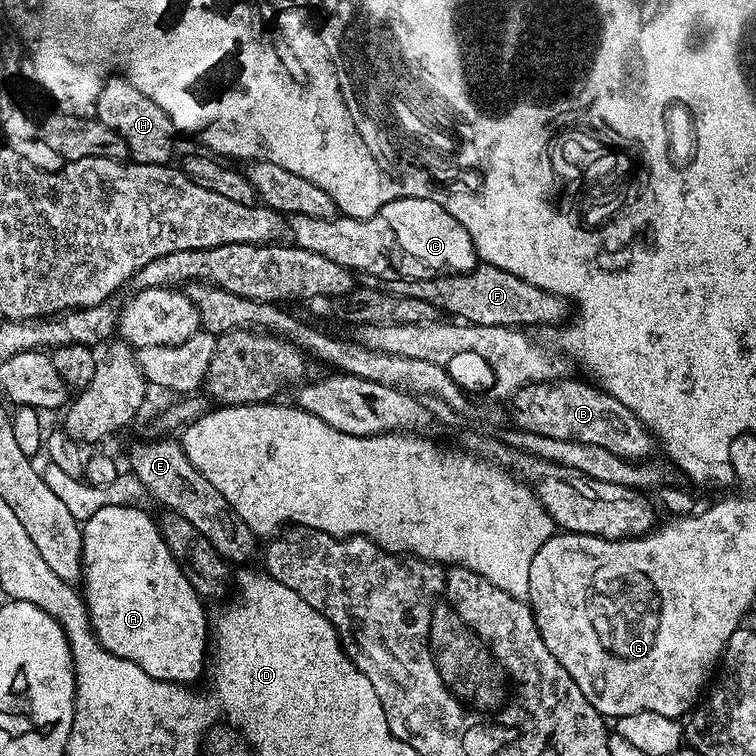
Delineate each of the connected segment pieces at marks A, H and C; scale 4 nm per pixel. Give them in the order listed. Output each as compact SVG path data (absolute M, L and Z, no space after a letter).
M107 504L102 506L90 519L83 521L82 531L84 534L84 570L82 573L82 585L84 584L84 600L88 603L88 616L93 637L108 651L118 658L126 658L130 662L138 664L150 678L155 680L171 680L180 686L195 685L195 680L205 675L206 657L210 652L210 616L204 613L205 601L186 582L186 574L178 570L178 562L166 550L166 542L160 533L160 525L155 519L151 520L140 506L129 506L127 504Z
M119 74L112 76L102 86L96 99L94 109L95 119L102 122L102 126L110 126L118 138L128 147L128 156L137 164L168 164L172 156L172 136L174 129L170 118L166 118L166 110L157 106L126 79Z
M421 195L418 198L403 196L386 202L378 210L378 214L365 220L350 218L343 214L337 214L330 220L306 218L306 214L298 214L291 217L290 232L296 235L295 247L314 250L314 254L322 254L322 258L330 258L330 262L338 262L338 266L346 266L354 274L365 272L368 276L385 276L388 280L394 279L395 276L401 276L401 281L404 282L432 280L436 276L468 272L478 263L476 247L462 222L458 222L458 218L450 215L443 204Z

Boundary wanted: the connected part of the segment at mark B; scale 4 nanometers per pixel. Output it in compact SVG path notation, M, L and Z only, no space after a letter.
M561 378L546 384L527 384L510 397L510 420L522 432L546 434L546 438L573 440L590 446L602 446L623 460L643 461L652 452L654 437L635 414L626 410L618 398L595 383L582 384L573 378Z

